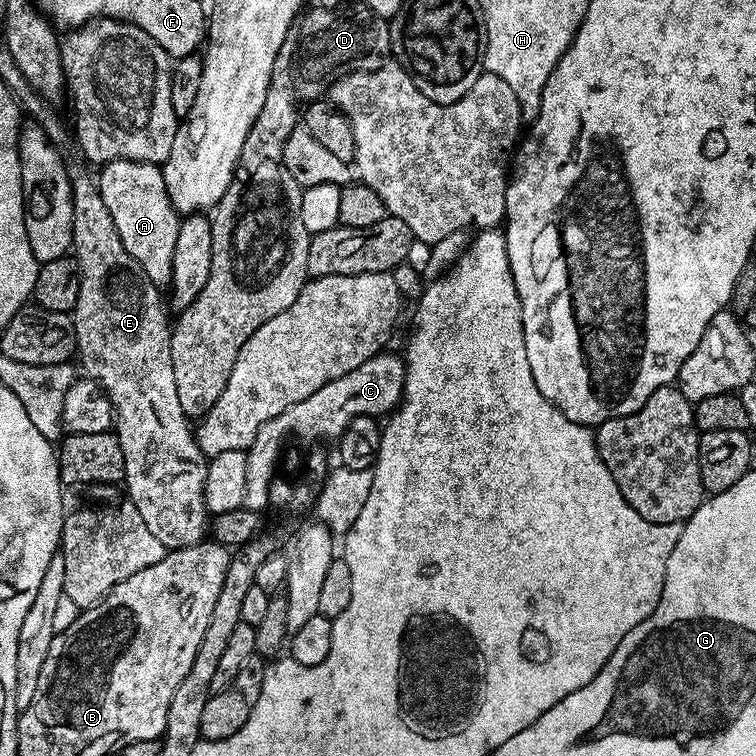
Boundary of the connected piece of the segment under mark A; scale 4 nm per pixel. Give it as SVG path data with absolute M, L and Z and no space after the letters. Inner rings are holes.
M115 160L99 169L98 183L102 202L106 202L110 218L114 218L114 227L118 229L118 238L122 238L122 246L126 246L126 254L138 262L152 284L161 290L167 289L172 282L174 241L178 238L181 217L166 192L163 167L150 162Z

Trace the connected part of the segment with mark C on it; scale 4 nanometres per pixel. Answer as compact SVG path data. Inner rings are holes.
M385 350L379 356L372 356L358 370L350 370L350 374L342 374L334 382L326 382L322 390L314 390L310 398L290 406L290 410L282 410L278 418L270 418L270 422L262 422L258 426L258 434L254 434L254 442L244 452L246 458L246 494L244 507L258 513L265 511L270 504L272 475L277 475L278 465L282 459L287 442L291 436L321 436L324 440L335 441L359 416L387 417L396 411L404 399L404 366L405 361L391 356Z

